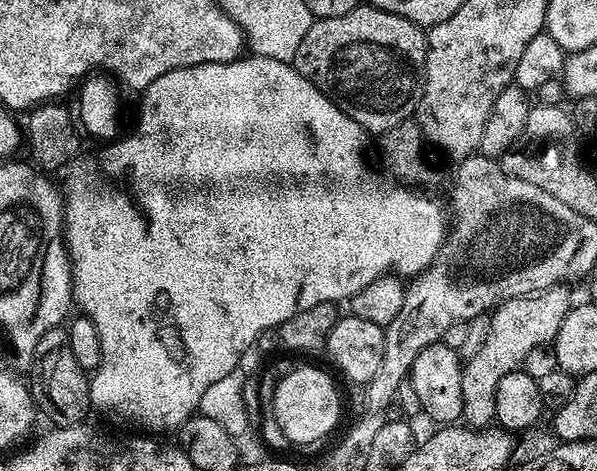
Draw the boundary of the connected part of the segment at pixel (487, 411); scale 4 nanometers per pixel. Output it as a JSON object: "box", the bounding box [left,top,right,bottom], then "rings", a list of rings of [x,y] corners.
{"box":[461,286,572,428],"rings":[[[551,286],[549,290],[527,294],[525,298],[513,298],[489,315],[488,338],[477,352],[465,359],[462,368],[461,421],[465,425],[475,428],[491,425],[496,419],[496,384],[500,384],[500,379],[508,376],[508,372],[519,369],[532,348],[553,343],[556,332],[560,332],[560,324],[564,324],[564,316],[572,308],[569,292],[562,289],[566,288]]]}

